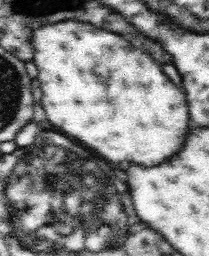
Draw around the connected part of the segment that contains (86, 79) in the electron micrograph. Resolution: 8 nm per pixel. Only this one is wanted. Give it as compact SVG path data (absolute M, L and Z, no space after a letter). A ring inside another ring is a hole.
M64 20L38 26L30 46L42 90L40 106L48 122L60 132L112 162L132 160L152 166L180 148L188 130L184 92L164 76L148 54L128 46L120 34L94 24ZM142 74L148 76L148 82L132 78Z

